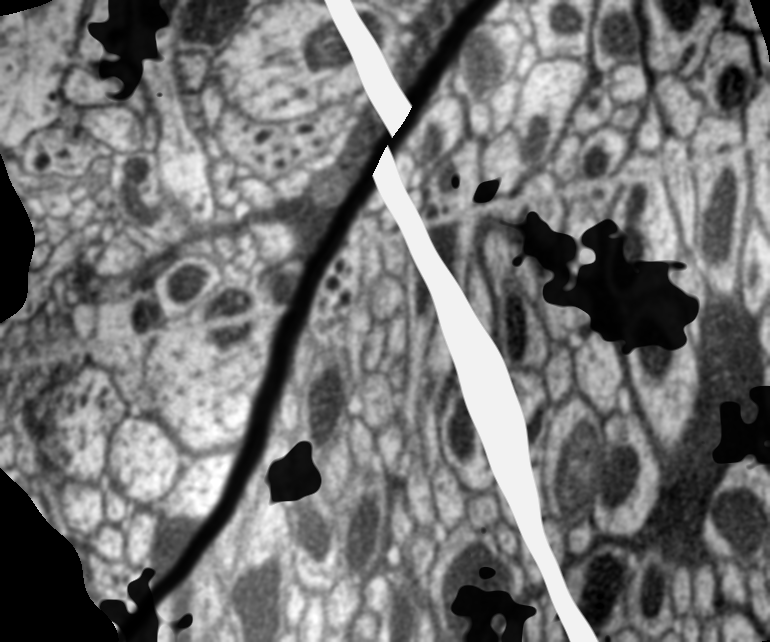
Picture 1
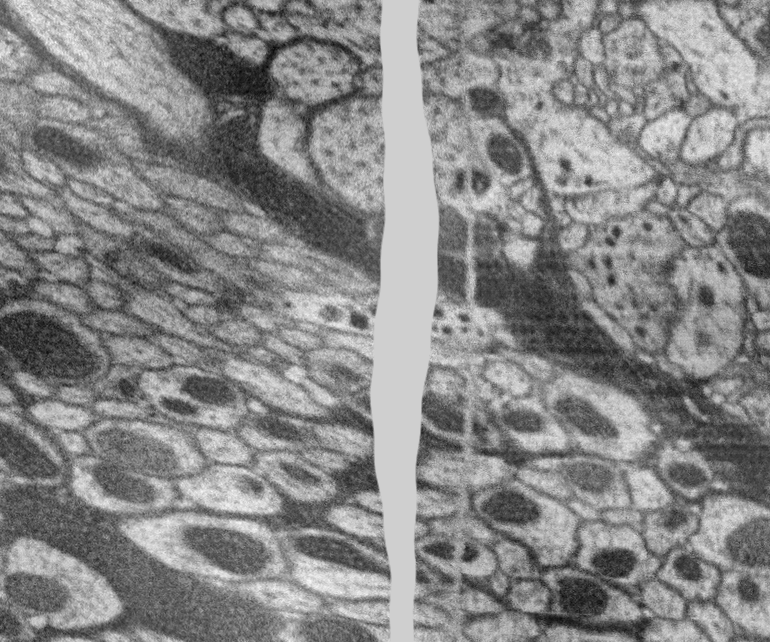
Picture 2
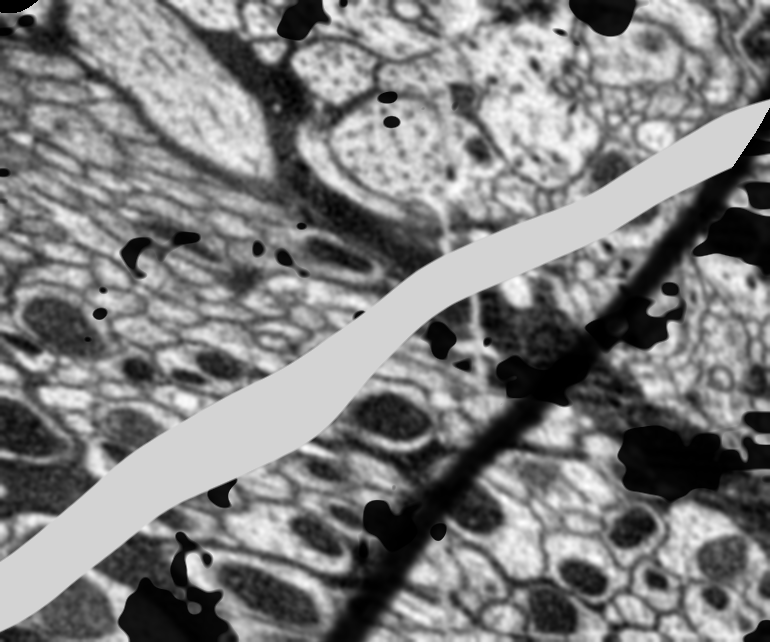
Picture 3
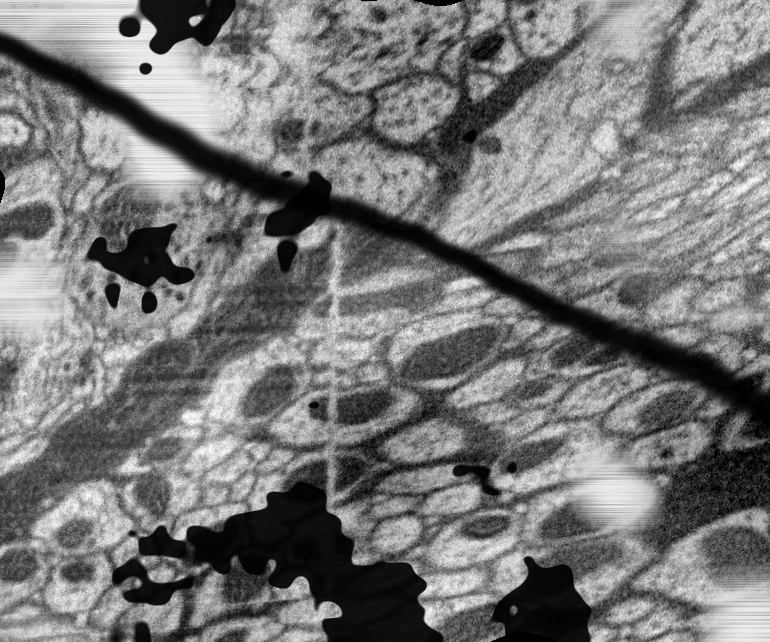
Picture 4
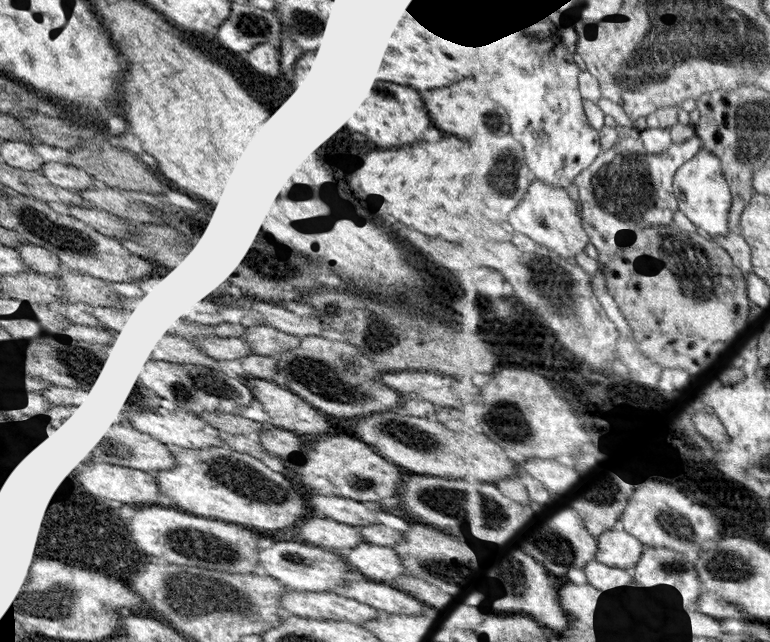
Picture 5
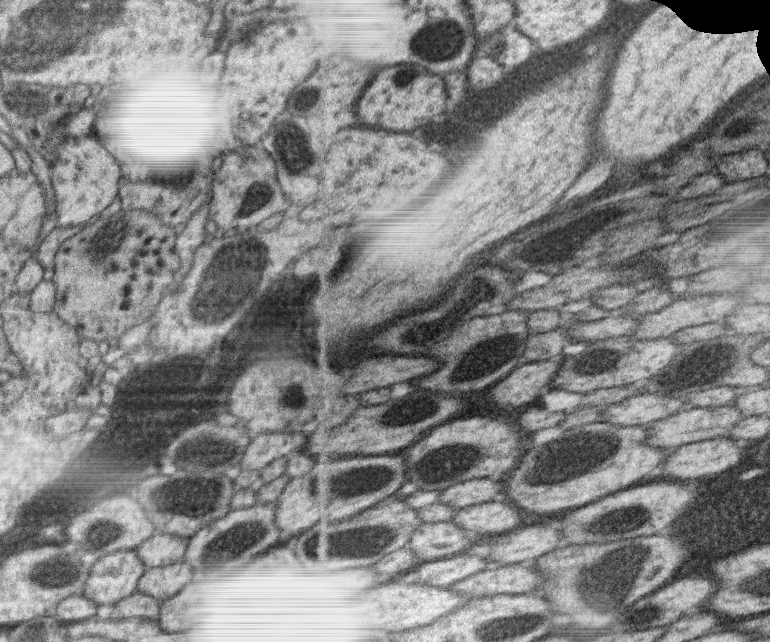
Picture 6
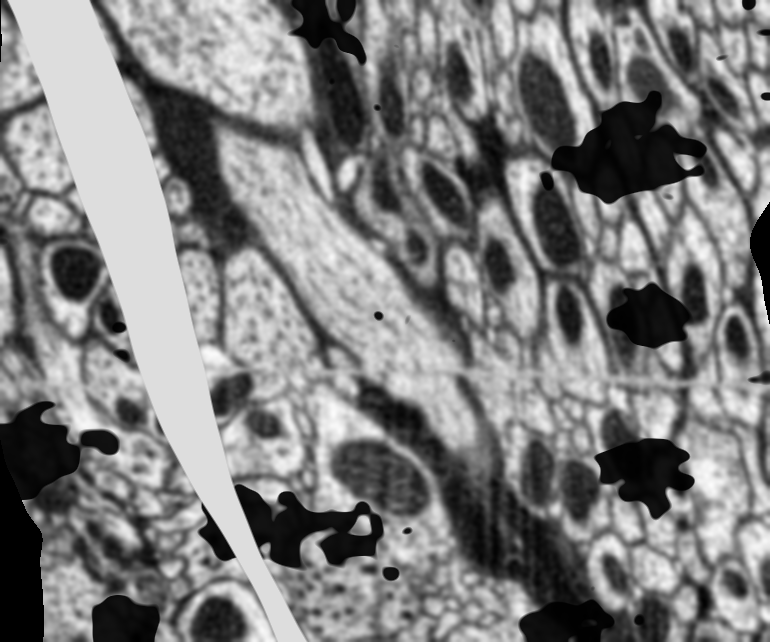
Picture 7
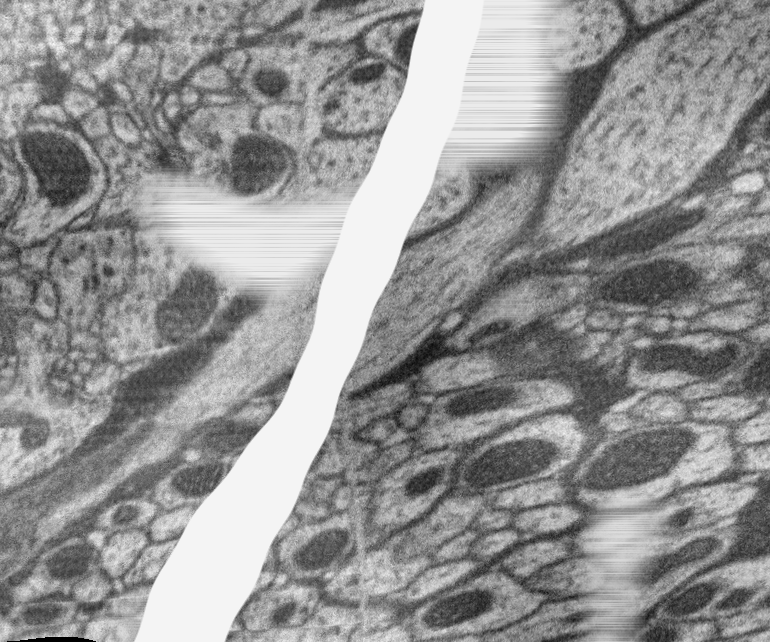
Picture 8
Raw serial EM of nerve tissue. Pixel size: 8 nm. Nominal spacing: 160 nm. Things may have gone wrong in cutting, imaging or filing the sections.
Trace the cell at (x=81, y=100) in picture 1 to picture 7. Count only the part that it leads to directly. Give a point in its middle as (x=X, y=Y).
(x=225, y=619)

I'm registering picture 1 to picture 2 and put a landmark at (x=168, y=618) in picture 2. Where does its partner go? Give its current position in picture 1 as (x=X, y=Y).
(x=748, y=409)

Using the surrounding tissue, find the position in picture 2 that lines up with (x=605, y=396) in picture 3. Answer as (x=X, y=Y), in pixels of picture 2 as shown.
(x=655, y=403)

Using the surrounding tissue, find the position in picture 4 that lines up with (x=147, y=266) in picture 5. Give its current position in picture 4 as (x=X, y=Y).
(x=595, y=302)

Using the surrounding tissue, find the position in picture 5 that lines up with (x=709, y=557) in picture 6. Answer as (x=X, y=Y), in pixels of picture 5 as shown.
(x=91, y=578)

